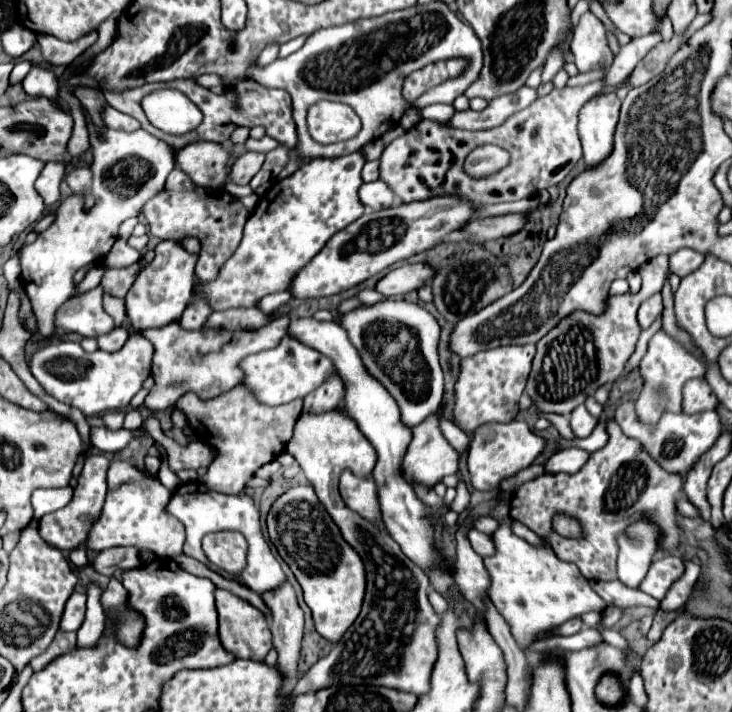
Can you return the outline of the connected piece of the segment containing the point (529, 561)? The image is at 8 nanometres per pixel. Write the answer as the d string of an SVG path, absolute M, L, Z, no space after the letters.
M509 518L499 520L493 540L497 550L493 556L485 558L485 568L491 574L489 598L511 626L511 634L521 648L527 648L543 630L551 630L585 612L603 612L607 608L605 600L591 588L589 580L575 564L561 562L547 542L537 548L515 536Z

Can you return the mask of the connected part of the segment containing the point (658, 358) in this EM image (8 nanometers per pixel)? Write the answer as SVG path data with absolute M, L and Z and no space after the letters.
M659 330L649 342L649 352L641 360L641 376L645 378L645 388L637 400L637 414L647 422L657 422L663 412L681 412L683 384L691 378L703 378L705 368L705 362L691 356L679 342Z

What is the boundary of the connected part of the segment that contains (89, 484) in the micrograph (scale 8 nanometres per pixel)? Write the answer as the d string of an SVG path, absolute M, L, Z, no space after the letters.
M89 454L87 456L83 472L81 472L81 476L77 480L77 486L75 486L73 500L65 508L61 508L57 512L51 512L51 514L45 514L41 518L39 534L47 544L51 544L59 550L73 550L73 548L81 546L87 540L89 528L101 516L101 510L103 510L103 504L105 504L107 468L109 468L109 460L103 454Z

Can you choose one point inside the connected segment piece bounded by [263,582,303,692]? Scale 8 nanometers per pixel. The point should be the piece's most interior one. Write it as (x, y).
(286, 617)

